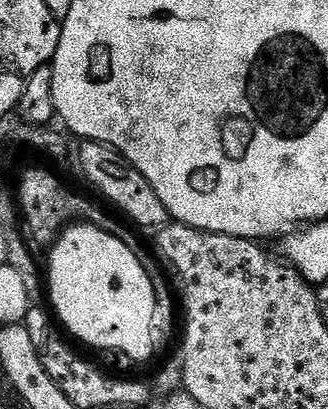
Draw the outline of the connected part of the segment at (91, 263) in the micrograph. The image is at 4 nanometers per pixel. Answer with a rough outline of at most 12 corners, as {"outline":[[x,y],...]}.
{"outline":[[76,222],[46,257],[58,323],[147,360],[155,291],[111,232]]}

